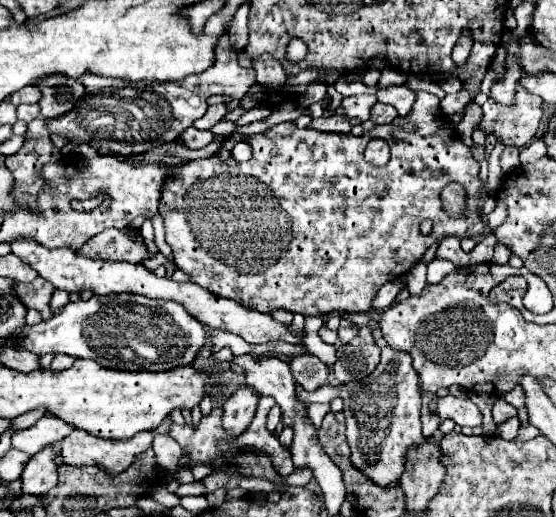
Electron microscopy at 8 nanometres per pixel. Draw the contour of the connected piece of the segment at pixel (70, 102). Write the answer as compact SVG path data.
M64 74L44 76L44 80L38 80L36 86L42 92L42 100L38 104L40 104L40 114L46 120L66 114L84 94L82 82Z

